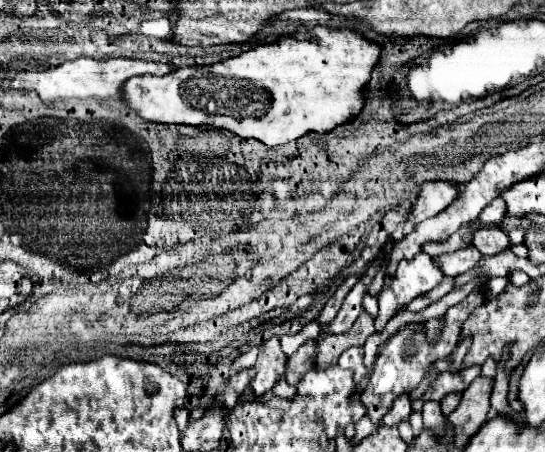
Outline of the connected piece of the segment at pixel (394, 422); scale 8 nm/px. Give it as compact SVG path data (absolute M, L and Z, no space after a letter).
M400 394L394 402L394 406L390 408L390 412L384 416L384 424L386 426L398 426L402 420L408 420L410 418L410 400L408 400L408 394Z

